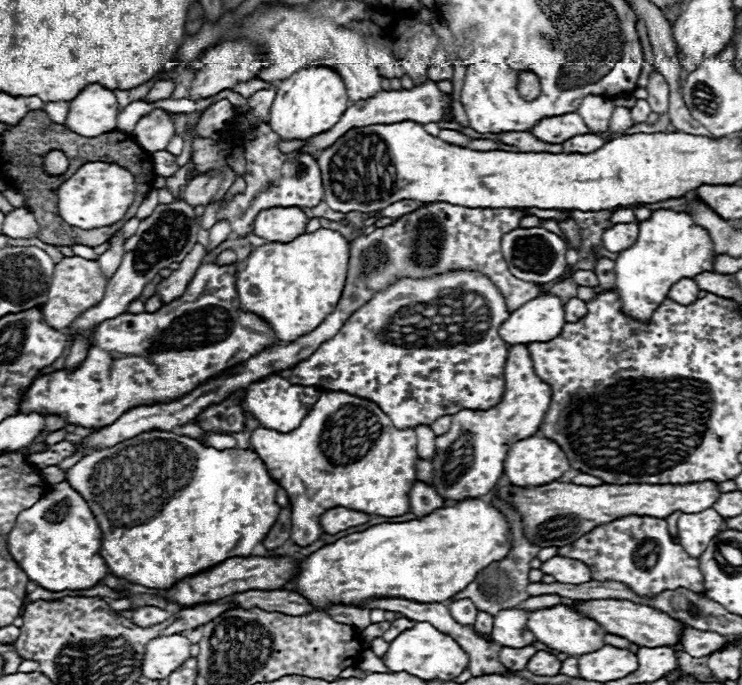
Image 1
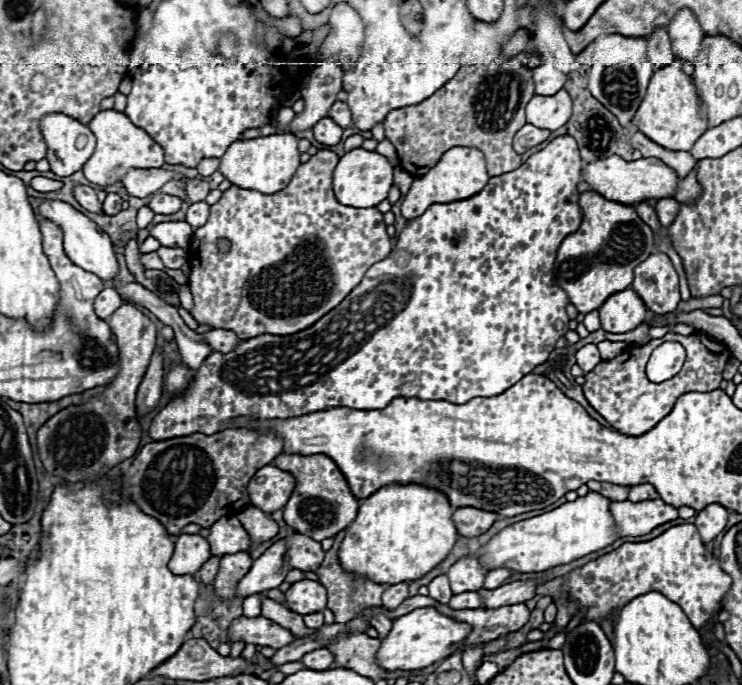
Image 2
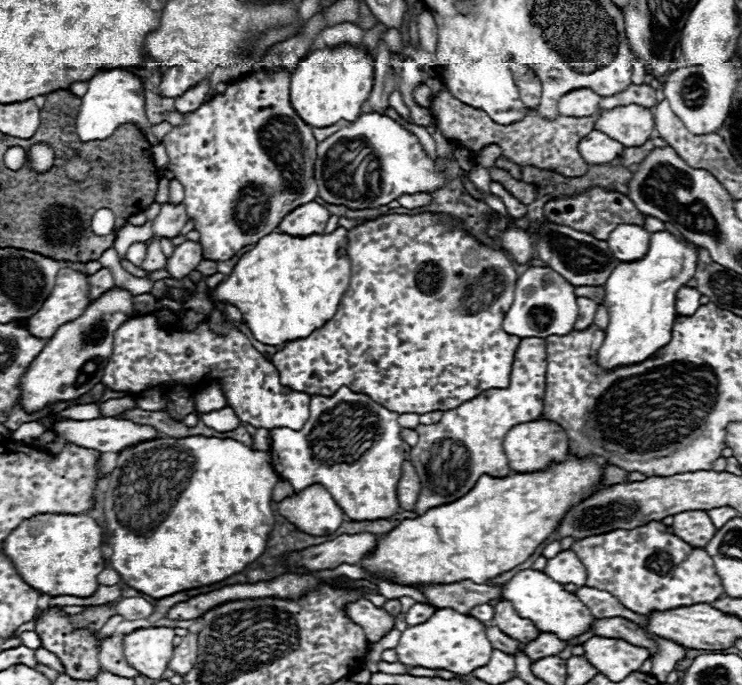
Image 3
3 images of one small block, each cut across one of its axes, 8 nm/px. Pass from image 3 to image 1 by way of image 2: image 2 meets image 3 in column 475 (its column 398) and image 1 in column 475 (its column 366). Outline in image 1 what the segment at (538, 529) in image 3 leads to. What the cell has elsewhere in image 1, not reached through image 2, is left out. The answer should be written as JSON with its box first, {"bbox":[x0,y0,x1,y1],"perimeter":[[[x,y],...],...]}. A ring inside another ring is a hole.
{"bbox":[292,498,510,608],"perimeter":[[[466,498],[454,506],[438,508],[424,518],[394,524],[376,524],[364,532],[344,536],[338,542],[320,548],[302,560],[302,572],[292,580],[292,590],[302,592],[302,596],[306,596],[312,606],[318,608],[322,604],[334,604],[334,600],[338,600],[338,604],[362,606],[362,600],[370,600],[374,596],[406,598],[414,602],[444,602],[474,582],[482,568],[504,560],[510,548],[510,524],[506,516],[492,502]]]}

